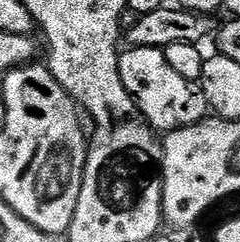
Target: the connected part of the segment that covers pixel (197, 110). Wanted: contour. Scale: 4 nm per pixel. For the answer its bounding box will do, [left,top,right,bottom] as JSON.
[119,47,210,135]

